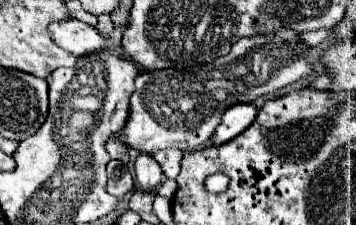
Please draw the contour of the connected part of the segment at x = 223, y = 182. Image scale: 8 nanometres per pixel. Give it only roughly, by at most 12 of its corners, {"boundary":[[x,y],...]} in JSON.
{"boundary":[[216,173],[207,177],[206,189],[211,193],[226,190],[229,179]]}

